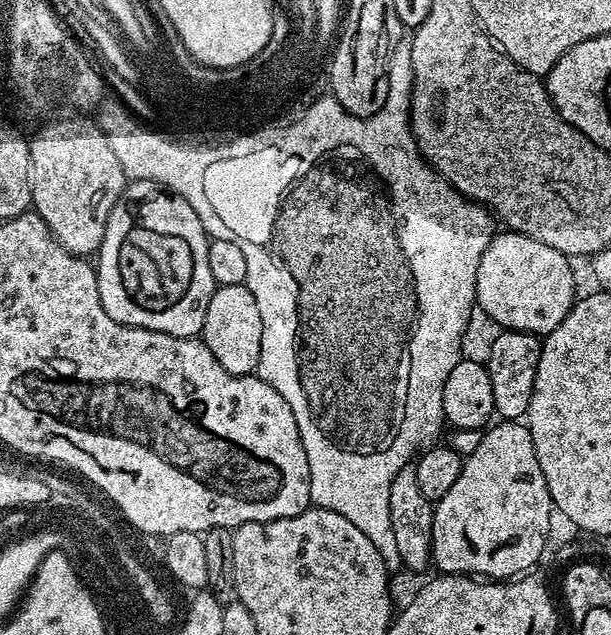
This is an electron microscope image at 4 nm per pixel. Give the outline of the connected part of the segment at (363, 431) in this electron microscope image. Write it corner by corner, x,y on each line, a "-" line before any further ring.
405,39
392,46
389,54
389,90
387,91
387,99
383,103
383,107
370,117
356,117
347,112
344,107
333,98
331,95
324,95
312,102
306,108
303,116
297,118
299,123
290,129
277,129
276,132
259,132
257,136
244,136
243,139
236,139
235,143
229,148
223,147
217,149
217,153
209,153
209,143
205,143
205,153
193,153
193,149
177,149
177,139
172,136
164,137
161,133
156,133
153,129
148,129
148,124
142,123
129,109
126,108
120,100
113,99
108,103
102,104
99,109
101,118
99,124
101,130
109,138
111,143
111,151
115,151
115,159
119,159
119,167
123,167
126,178
135,181
153,181
156,185
160,185
169,190
171,193
177,193
183,199
187,199
187,203
191,203
191,207
195,207
195,215
199,215
199,219
203,223
206,233
210,238
218,237
219,239
227,239
230,243
235,243
243,250
243,255
247,255
247,279
245,285
251,291
251,295
255,295
255,304
259,307
259,316
263,319
263,343
259,351
259,363
257,364
256,372
267,383
271,383
271,387
275,387
275,391
279,391
279,395
283,395
283,399
287,399
288,405
291,407
291,415
295,415
295,423
299,427
299,435
303,443
303,451
307,451
307,467
309,468
309,482
311,483
311,491
309,492
310,502
316,508
326,509
327,511
335,511
335,515
343,515
343,519
349,520
355,527
359,527
359,531
363,531
363,535
367,535
367,539
371,539
371,543
375,543
375,551
379,551
379,555
383,555
385,566
391,571
397,571
402,568
401,556
399,555
399,547
395,543
395,531
391,531
391,483
395,483
395,475
399,475
399,471
403,471
409,464
424,450
426,447
432,446
438,440
437,432
445,425
443,411
443,388
447,383
447,378
451,375
452,368
456,367
463,359
461,353
461,340
465,337
465,332
469,329
469,320
475,314
475,302
477,299
477,272
479,271
479,259
483,255
483,251
487,251
489,246
489,238
494,236
495,218
484,205
479,205
475,201
469,201
457,189
451,188
448,181
443,180
428,161
422,159
417,151
417,142
414,141
409,123
409,104
413,98
413,72
411,71
411,45
412,40

